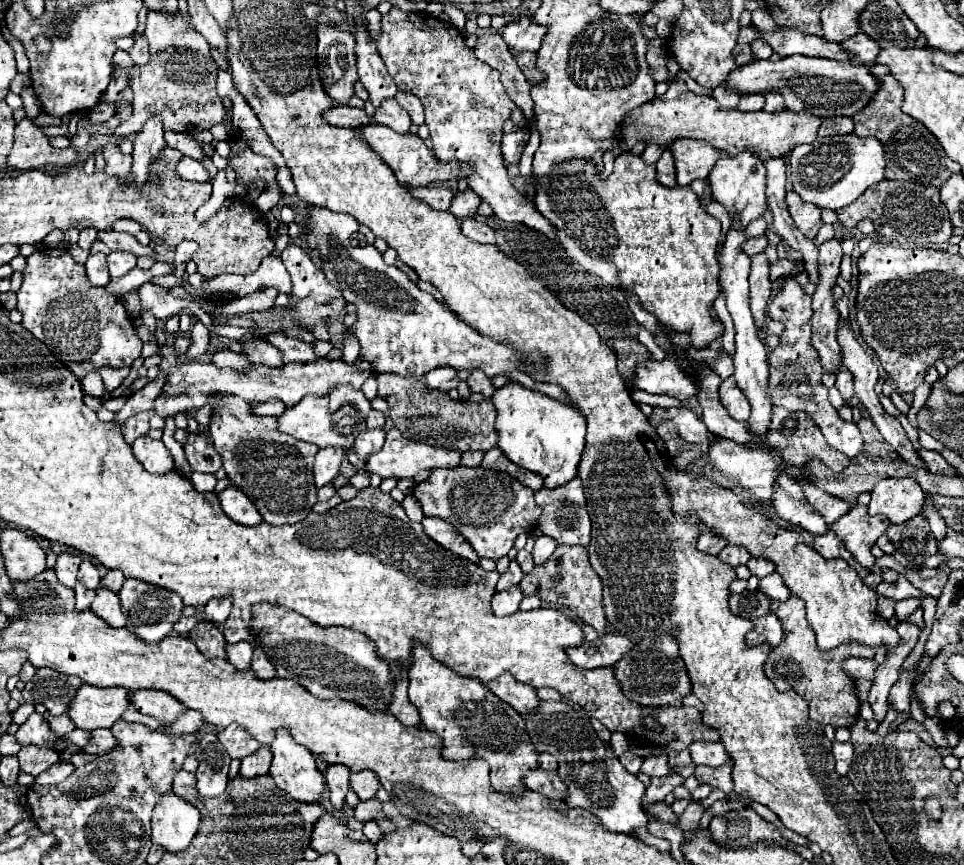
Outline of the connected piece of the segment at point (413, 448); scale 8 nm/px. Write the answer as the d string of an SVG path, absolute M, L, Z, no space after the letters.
M390 429L384 447L376 455L370 455L368 459L364 459L364 463L366 463L366 471L368 473L376 473L380 477L404 479L404 477L414 477L420 471L432 471L432 469L438 469L438 467L446 467L446 469L460 467L460 455L462 455L460 451L428 447L424 443L416 443L412 439L404 439L398 429Z

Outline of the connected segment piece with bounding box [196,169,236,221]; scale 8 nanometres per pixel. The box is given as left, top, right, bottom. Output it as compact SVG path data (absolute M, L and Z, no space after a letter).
M226 169L216 173L216 177L212 179L212 199L206 203L206 207L200 207L200 211L196 211L196 219L204 221L208 215L214 215L218 211L218 207L234 195L234 187L236 187L236 173L234 169Z

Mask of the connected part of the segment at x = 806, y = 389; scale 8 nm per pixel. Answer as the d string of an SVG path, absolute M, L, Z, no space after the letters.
M786 279L782 293L778 293L768 307L768 317L778 319L786 325L782 337L782 343L770 353L770 383L768 383L768 393L774 405L782 405L786 409L802 409L820 427L822 435L826 437L830 447L836 447L838 451L846 453L848 457L854 457L862 451L864 439L854 423L846 423L838 417L836 409L828 403L828 389L822 385L820 377L824 373L820 361L816 359L816 349L812 347L812 329L810 329L810 317L812 298L804 293L804 290L794 279Z

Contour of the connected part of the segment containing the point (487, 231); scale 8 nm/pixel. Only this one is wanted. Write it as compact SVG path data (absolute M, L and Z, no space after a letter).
M462 219L460 221L460 225L462 225L462 233L468 237L468 239L472 239L472 241L476 241L476 243L496 243L496 239L494 239L494 231L484 223L484 221L476 221L476 219Z

